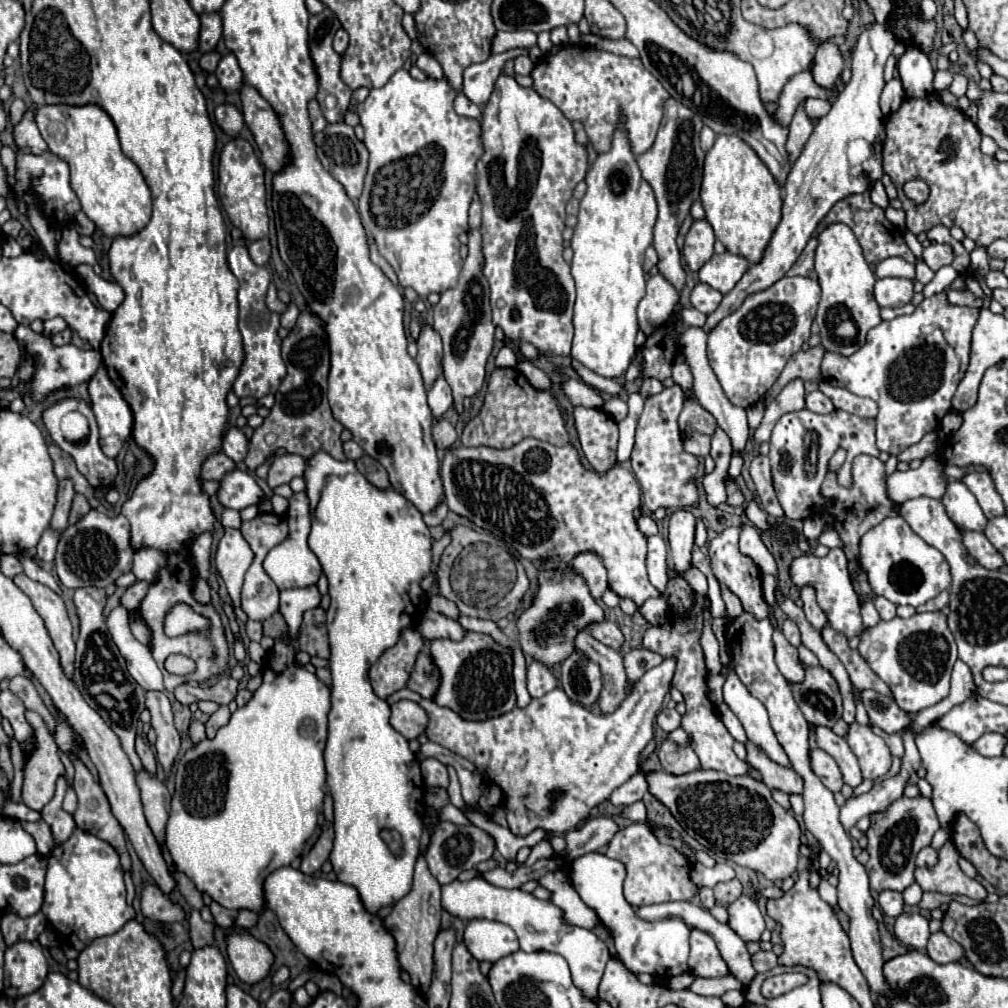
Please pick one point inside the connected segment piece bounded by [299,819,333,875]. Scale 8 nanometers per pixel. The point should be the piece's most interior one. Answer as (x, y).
(320, 851)

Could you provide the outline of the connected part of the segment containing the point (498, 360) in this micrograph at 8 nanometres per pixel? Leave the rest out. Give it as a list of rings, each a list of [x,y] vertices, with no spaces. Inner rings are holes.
[[[507,345],[502,347],[495,358],[495,365],[497,368],[515,367],[517,359],[514,352]]]

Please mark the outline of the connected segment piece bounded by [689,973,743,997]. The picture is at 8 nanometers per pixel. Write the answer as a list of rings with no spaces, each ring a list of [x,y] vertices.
[[[729,973],[729,977],[717,977],[717,979],[703,979],[703,977],[697,977],[695,983],[689,987],[693,993],[697,995],[723,995],[725,991],[729,989],[739,989],[743,991],[743,985],[741,981],[737,981],[737,977],[733,977]]]

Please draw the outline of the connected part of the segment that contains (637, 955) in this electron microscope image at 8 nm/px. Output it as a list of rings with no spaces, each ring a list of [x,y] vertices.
[[[585,853],[571,861],[569,879],[577,889],[579,897],[597,911],[603,925],[615,939],[615,949],[623,965],[633,973],[649,973],[653,977],[675,977],[687,973],[689,957],[689,927],[677,919],[663,919],[649,923],[637,919],[635,909],[623,897],[625,865],[603,853]]]

